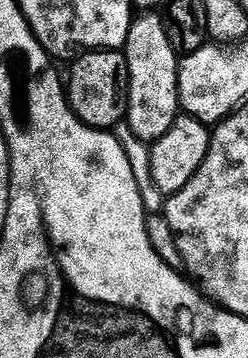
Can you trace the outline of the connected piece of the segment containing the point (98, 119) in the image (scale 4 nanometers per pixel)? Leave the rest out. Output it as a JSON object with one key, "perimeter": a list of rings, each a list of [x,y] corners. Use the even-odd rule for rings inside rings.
{"perimeter":[[[88,51],[80,54],[71,67],[71,95],[69,102],[75,116],[87,127],[115,129],[127,118],[129,93],[129,65],[126,54],[118,51]]]}

